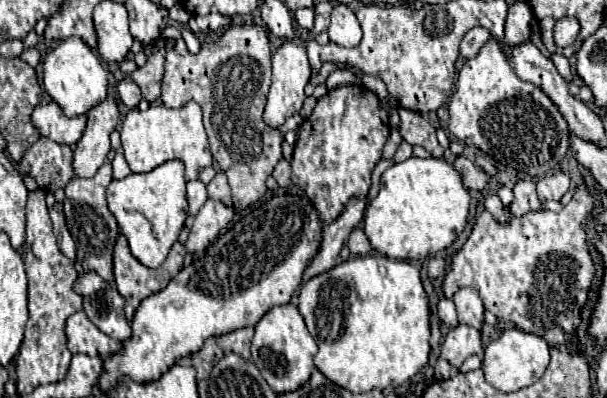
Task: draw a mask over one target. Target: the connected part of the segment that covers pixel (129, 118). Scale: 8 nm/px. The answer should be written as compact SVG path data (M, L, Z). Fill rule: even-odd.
M189 102L177 110L165 108L161 104L151 104L151 108L145 112L137 108L129 110L121 120L121 142L131 172L151 172L159 164L177 158L185 162L185 178L195 180L201 168L209 166L213 160L203 128L201 108L195 102Z

